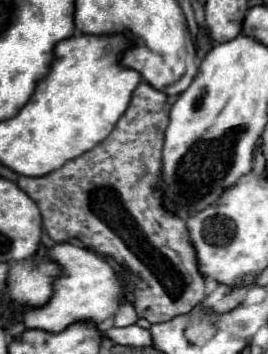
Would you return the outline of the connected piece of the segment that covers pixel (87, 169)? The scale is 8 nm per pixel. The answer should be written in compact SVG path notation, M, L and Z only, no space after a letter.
M140 82L132 94L126 112L120 116L108 138L104 138L98 146L66 162L60 170L54 170L46 176L18 178L18 186L38 204L44 228L54 242L78 238L86 248L104 256L112 256L120 266L126 266L136 292L134 308L138 316L146 318L150 324L166 322L174 316L188 314L206 298L204 276L198 270L198 254L188 238L186 222L182 218L168 214L162 208L162 192L158 190L160 152L170 110L166 100L168 98L164 92L158 92L146 82Z

